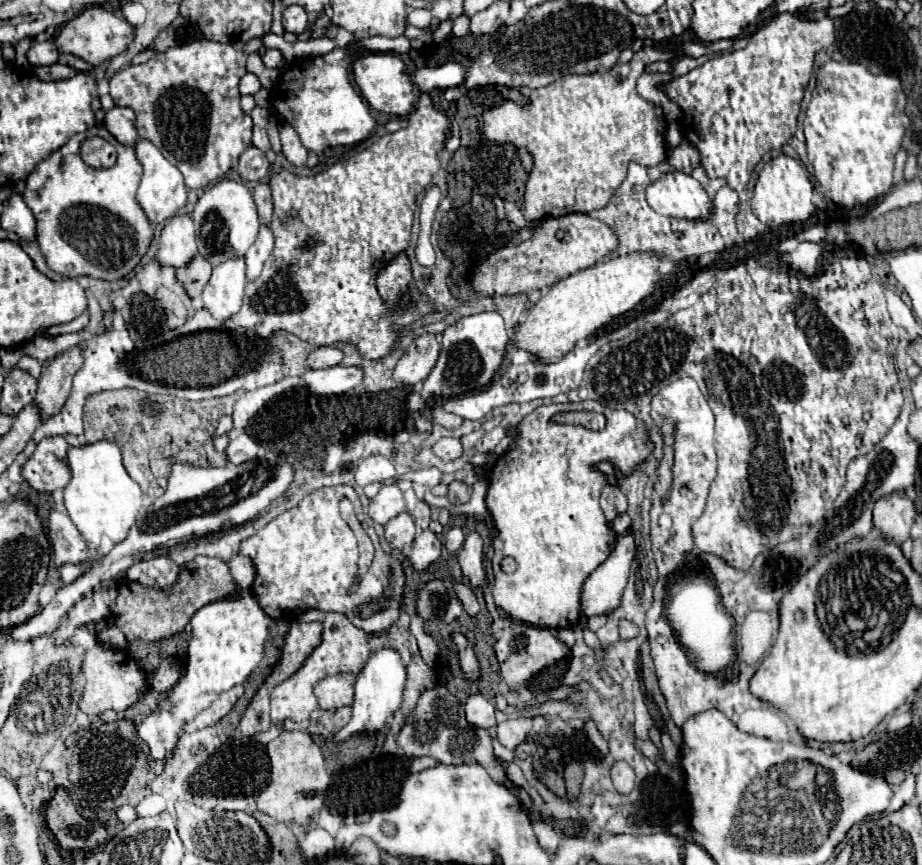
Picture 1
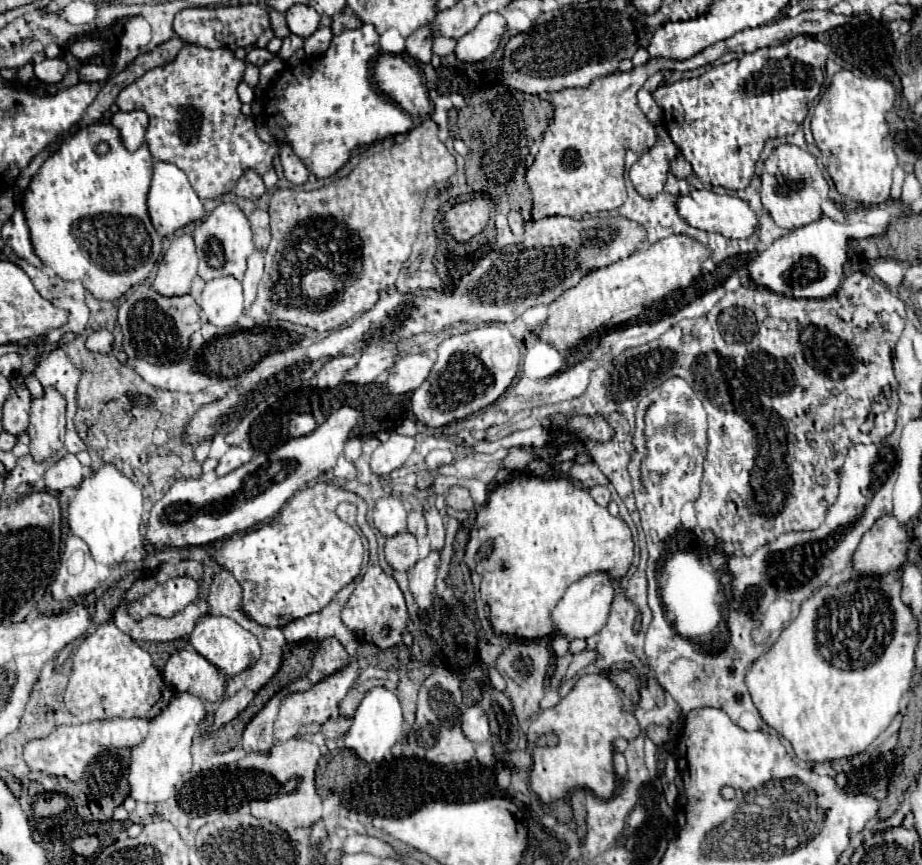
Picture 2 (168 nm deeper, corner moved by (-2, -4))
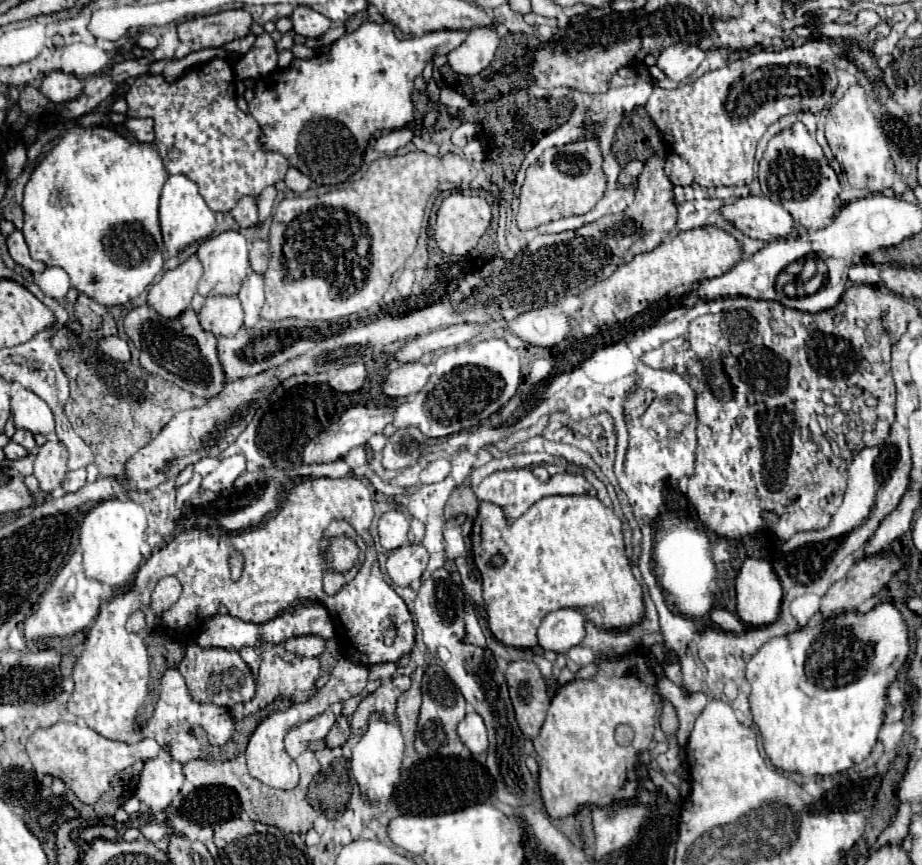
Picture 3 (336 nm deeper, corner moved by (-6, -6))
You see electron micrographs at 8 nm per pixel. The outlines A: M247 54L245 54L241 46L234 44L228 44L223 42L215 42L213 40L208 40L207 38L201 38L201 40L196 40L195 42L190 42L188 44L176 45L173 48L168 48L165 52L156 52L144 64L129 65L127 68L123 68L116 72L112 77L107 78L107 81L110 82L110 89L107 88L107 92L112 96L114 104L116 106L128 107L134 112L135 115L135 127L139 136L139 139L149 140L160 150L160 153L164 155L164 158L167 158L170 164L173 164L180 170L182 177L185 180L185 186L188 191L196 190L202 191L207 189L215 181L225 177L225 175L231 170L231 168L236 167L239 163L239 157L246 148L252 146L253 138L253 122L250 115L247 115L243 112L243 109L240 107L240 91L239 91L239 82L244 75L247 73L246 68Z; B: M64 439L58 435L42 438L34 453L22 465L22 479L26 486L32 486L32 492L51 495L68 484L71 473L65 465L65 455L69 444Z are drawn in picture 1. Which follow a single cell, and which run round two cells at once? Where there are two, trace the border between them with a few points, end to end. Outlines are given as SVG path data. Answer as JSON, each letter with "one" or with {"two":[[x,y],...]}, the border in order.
{"A":"one","B":"one"}

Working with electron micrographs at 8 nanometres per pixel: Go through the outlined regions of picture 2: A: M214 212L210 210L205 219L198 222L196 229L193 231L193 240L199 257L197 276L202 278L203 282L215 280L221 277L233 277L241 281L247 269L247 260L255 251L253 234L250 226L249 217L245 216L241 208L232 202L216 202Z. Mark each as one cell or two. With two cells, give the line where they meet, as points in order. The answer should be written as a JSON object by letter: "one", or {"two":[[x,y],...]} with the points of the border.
{"A":"one"}

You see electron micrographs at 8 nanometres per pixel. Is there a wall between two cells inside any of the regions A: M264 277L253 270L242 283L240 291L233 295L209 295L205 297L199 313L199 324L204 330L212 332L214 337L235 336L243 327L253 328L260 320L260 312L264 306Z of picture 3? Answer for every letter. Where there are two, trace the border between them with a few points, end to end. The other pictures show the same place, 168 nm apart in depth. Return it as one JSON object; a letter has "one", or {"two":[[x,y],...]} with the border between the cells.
{"A":{"two":[[237,294],[243,311],[243,323],[245,326]]}}

